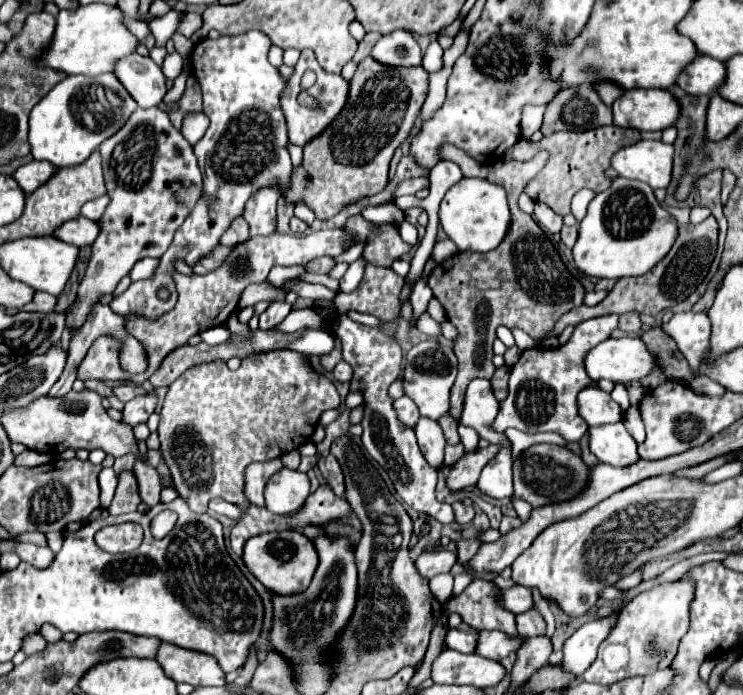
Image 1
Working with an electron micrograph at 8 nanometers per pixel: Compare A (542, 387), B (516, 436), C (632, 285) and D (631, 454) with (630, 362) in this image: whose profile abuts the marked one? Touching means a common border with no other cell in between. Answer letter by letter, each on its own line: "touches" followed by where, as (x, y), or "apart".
A: touches (586, 354)
B: apart
C: apart
D: apart

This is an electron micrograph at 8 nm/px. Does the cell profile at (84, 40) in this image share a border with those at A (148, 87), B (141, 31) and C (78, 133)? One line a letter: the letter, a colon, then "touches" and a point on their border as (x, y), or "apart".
A: touches (118, 59)
B: touches (128, 28)
C: touches (89, 75)

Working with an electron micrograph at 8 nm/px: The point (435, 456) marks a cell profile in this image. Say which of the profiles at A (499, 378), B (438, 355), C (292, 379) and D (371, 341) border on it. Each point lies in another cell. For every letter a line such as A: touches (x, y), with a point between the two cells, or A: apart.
A: apart
B: touches (428, 418)
C: apart
D: touches (422, 452)

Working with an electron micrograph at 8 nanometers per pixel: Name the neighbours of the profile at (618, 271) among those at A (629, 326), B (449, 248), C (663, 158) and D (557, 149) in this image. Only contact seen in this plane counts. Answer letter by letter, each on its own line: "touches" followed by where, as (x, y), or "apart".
A: apart
B: apart
C: touches (639, 180)
D: touches (606, 188)

